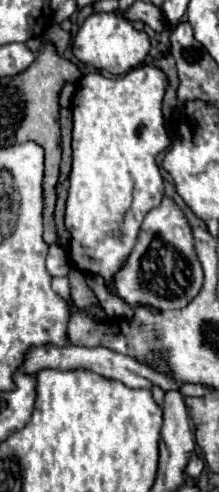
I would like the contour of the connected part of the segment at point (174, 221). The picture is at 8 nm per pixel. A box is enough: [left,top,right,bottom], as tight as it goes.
[107,204,203,310]

